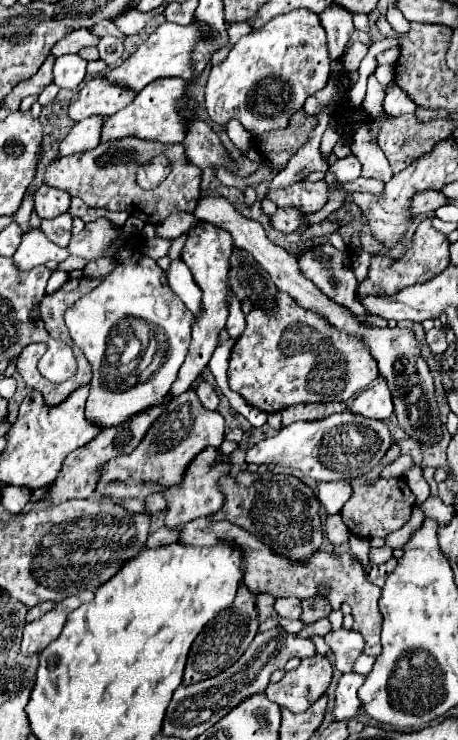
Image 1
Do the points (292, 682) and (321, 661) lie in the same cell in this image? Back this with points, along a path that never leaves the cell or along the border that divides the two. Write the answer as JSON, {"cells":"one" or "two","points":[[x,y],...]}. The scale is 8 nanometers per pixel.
{"cells":"one","points":[[300,679]]}

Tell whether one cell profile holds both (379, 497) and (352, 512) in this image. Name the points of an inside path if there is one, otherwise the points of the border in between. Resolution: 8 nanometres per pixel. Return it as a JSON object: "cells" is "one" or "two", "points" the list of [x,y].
{"cells":"one","points":[[364,506]]}

